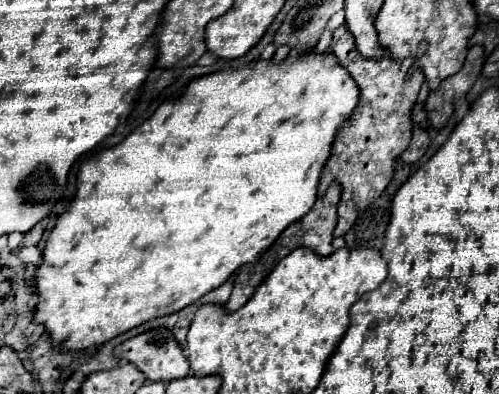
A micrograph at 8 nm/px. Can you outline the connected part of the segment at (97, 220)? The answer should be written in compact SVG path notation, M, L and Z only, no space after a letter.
M300 54L296 60L256 60L246 68L232 72L214 72L202 78L196 78L188 84L188 90L178 102L164 102L152 118L148 118L140 128L136 128L124 142L114 148L108 148L94 158L86 160L80 166L76 180L76 196L68 210L58 216L54 230L50 232L42 264L36 270L36 292L38 304L34 312L34 322L42 324L54 346L66 352L80 352L88 348L100 348L104 342L142 326L154 318L174 314L188 304L202 298L206 292L224 284L230 274L242 264L256 262L270 244L282 234L286 226L306 216L316 200L318 178L324 168L326 158L330 156L330 146L334 142L336 130L350 118L352 110L358 104L358 86L350 78L348 70L334 60L334 54Z

